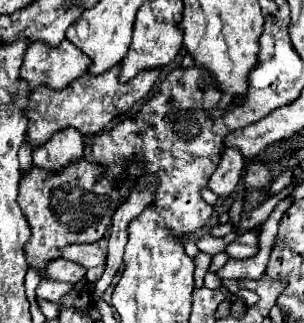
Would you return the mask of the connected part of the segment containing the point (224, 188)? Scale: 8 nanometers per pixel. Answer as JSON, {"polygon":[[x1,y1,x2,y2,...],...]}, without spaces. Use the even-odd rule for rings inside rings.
{"polygon":[[230,148,228,152,224,152,216,172,212,174,212,178,208,182,208,188,218,198,228,198,234,192,236,184,240,182,244,162,246,162,244,156,240,156,240,152,236,152,236,148]]}

